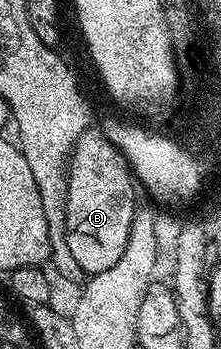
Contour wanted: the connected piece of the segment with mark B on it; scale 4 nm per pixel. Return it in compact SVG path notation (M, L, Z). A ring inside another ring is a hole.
M89 130L81 134L78 142L72 147L72 155L68 158L66 169L68 177L68 193L66 194L66 246L70 246L70 254L74 262L78 262L81 273L89 277L109 270L118 262L126 249L130 237L131 222L138 209L134 177L119 150L107 141L98 130Z

